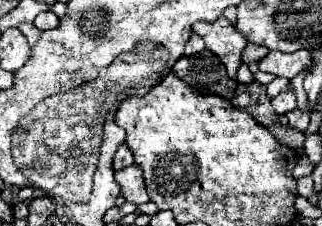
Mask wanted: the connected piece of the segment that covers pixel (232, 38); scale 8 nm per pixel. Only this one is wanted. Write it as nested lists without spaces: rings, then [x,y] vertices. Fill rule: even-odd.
[[[218,17],[214,23],[198,21],[192,25],[192,29],[204,39],[206,49],[210,49],[226,65],[228,75],[236,77],[236,71],[240,67],[240,53],[246,47],[244,35],[238,33],[226,17]]]

